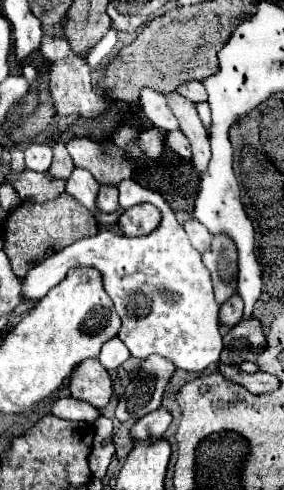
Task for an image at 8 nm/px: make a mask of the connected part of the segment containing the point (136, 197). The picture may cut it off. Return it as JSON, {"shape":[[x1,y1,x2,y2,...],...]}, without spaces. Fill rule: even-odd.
{"shape":[[132,178,125,179,118,184,119,204,126,210,136,204,151,203,161,209,163,219,159,227,145,237,127,238,111,230,99,231,93,237,85,237,75,241,73,245,49,255,39,265,31,267,31,271,23,279,23,299,41,301,49,289,61,283,69,269,73,267,95,267,103,275,103,285,109,297,115,303,115,311,119,313,123,325,119,329,119,339,127,345,129,353,139,359,147,359,149,355,161,355,171,359,177,369,185,371,205,371,207,367,219,361,223,351,223,339,219,331,219,305,213,301,213,285,209,269,201,261,201,253,189,243,185,229,175,219,175,213,165,203,165,199,158,192,147,189]]}

